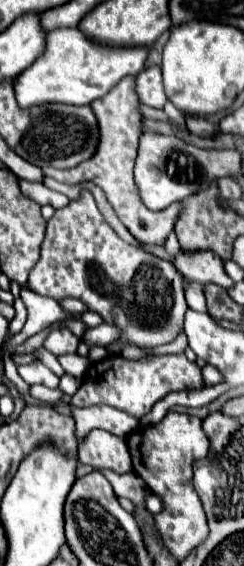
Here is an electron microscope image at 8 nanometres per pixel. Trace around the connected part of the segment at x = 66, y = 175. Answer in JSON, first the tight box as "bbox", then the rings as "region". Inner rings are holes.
{"bbox":[44,78,180,244],"region":[[[124,78],[114,86],[106,96],[92,102],[94,114],[100,124],[100,146],[98,154],[90,162],[82,162],[76,168],[70,170],[58,170],[58,168],[46,168],[44,174],[64,182],[64,184],[82,184],[82,182],[94,182],[98,188],[104,190],[110,206],[118,214],[118,218],[124,222],[124,226],[144,244],[164,244],[166,236],[172,232],[174,222],[180,214],[180,204],[172,204],[162,212],[150,212],[142,202],[138,202],[138,190],[134,190],[134,178],[132,168],[136,160],[138,150],[138,138],[140,138],[140,122],[142,116],[136,112],[138,98],[134,96],[134,78]]]}

